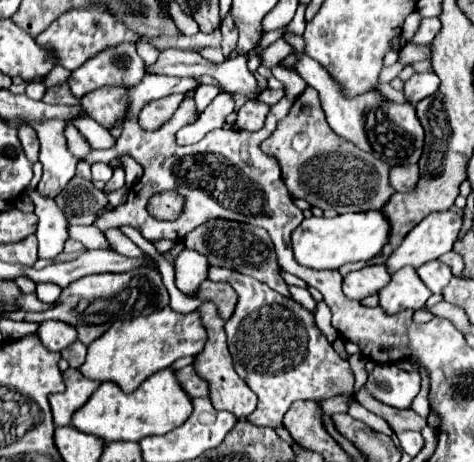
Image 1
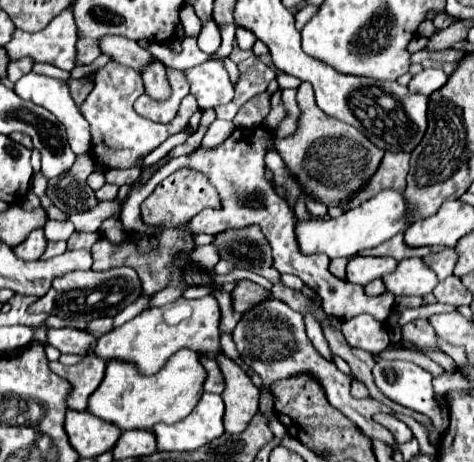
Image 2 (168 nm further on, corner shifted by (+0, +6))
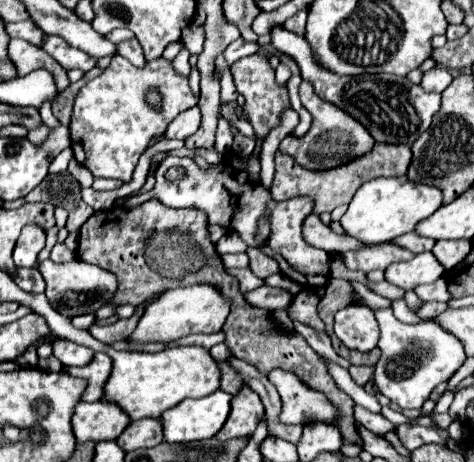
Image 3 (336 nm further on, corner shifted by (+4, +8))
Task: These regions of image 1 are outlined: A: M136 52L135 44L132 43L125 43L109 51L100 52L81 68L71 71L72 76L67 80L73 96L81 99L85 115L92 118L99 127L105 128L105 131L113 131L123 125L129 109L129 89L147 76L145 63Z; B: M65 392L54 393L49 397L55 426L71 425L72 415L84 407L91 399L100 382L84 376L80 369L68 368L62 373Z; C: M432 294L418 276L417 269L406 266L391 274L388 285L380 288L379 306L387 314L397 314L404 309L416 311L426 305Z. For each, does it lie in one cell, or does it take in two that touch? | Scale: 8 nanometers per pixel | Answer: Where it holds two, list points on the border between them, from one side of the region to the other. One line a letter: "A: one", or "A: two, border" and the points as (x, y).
A: two, border (129, 88), (122, 84), (104, 85), (88, 91), (80, 98)
B: one
C: one

